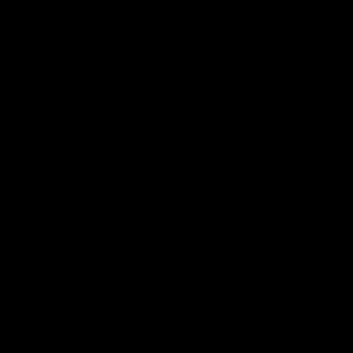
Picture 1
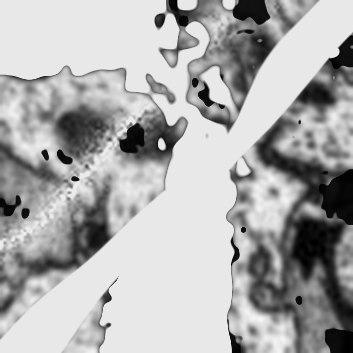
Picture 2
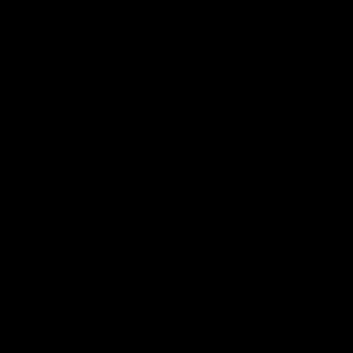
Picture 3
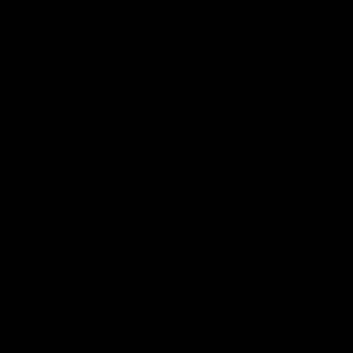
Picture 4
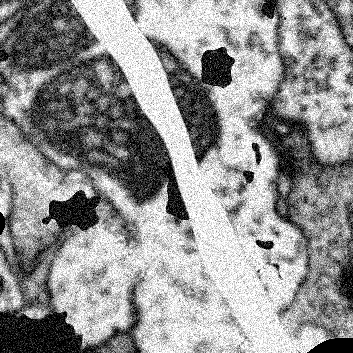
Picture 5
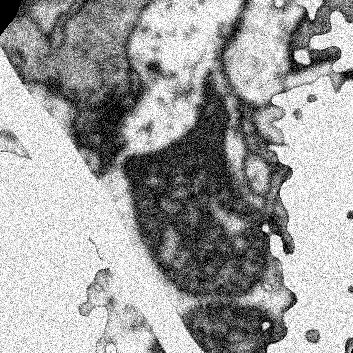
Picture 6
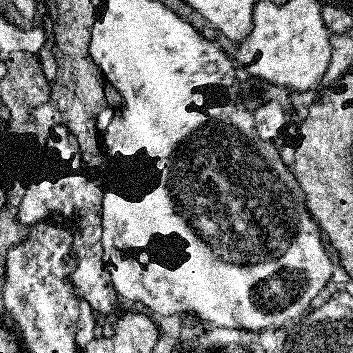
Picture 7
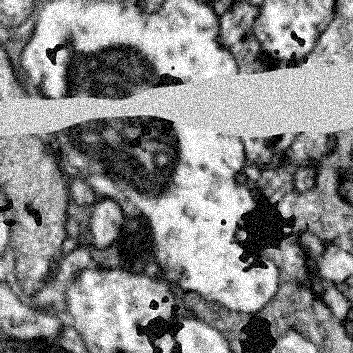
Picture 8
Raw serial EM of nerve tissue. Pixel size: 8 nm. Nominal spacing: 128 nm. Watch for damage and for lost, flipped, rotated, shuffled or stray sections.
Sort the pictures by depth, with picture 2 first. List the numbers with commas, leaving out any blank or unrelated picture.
2, 6, 5, 7, 8

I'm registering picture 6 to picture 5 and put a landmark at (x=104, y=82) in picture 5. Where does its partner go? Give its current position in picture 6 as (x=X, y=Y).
(x=187, y=271)

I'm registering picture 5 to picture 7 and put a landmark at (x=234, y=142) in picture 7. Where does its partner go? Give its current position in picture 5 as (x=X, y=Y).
(x=109, y=157)

